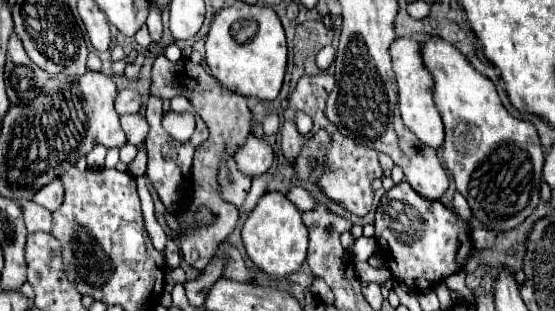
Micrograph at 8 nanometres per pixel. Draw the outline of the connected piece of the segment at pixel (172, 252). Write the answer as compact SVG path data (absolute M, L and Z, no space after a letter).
M167 240L167 244L165 244L165 262L167 262L169 268L177 268L179 262L181 262L179 248L177 248L177 244L173 240Z

